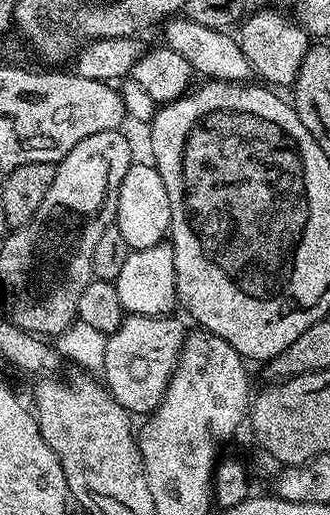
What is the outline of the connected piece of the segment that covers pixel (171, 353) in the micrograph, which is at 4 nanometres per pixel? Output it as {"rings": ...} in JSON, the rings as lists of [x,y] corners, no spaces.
{"rings":[[[126,314],[119,327],[108,334],[107,357],[103,357],[103,383],[113,400],[134,416],[148,416],[161,404],[181,357],[187,328],[173,318]]]}

